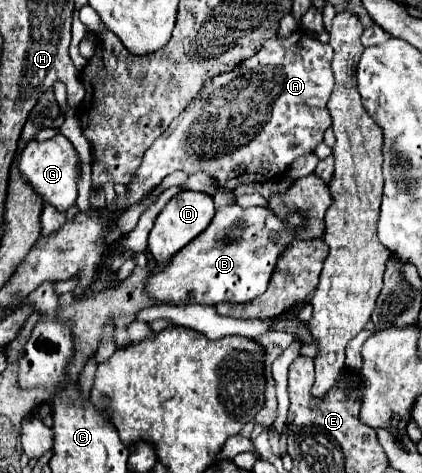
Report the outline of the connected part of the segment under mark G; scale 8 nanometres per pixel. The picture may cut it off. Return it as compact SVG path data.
M56 135L48 141L30 141L20 155L20 171L32 183L32 187L42 195L42 199L54 205L58 211L66 211L74 205L78 197L78 177L80 177L80 155L74 145L64 137Z

